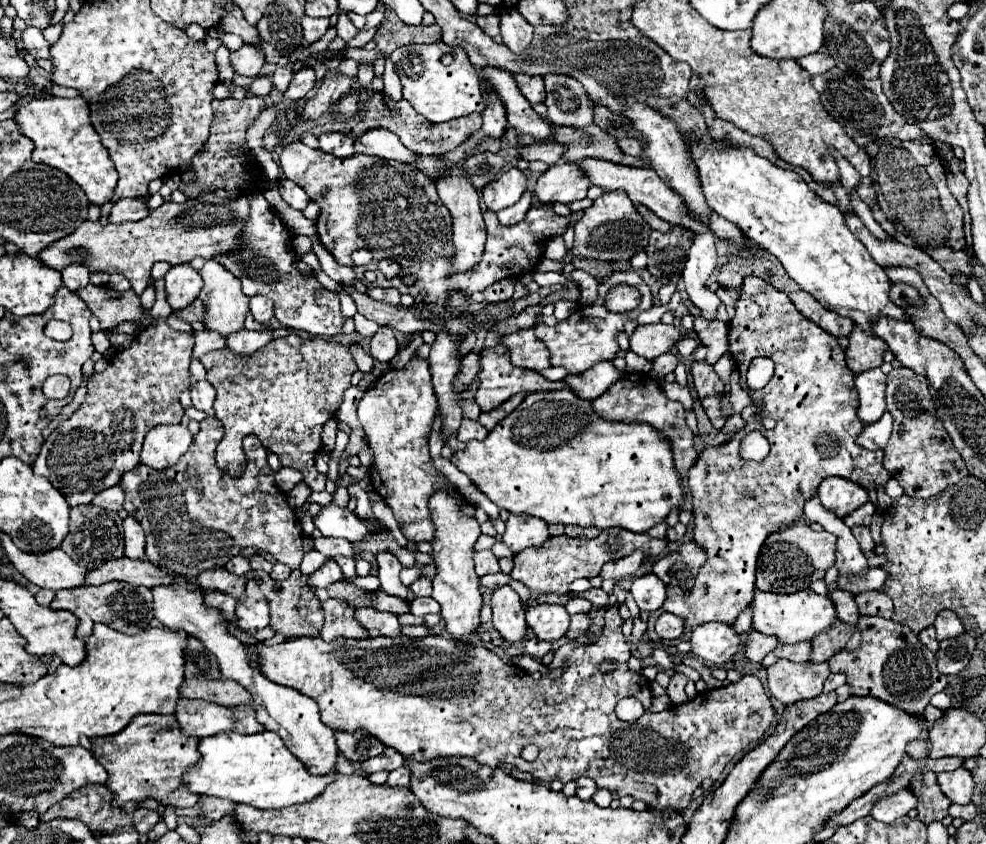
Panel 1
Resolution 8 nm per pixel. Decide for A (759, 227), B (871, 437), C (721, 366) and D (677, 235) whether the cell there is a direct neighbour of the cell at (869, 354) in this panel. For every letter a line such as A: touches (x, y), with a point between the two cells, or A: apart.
A: touches (862, 329)
B: apart
C: apart
D: apart

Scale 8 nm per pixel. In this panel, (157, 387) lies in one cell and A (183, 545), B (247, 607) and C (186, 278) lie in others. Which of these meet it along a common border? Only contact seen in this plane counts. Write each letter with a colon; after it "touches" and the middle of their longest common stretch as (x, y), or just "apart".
A: touches (128, 471)
B: apart
C: touches (165, 295)

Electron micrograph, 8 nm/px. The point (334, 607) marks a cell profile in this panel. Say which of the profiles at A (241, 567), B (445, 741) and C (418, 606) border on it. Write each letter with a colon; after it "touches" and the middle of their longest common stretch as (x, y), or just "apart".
A: apart
B: touches (342, 637)
C: apart

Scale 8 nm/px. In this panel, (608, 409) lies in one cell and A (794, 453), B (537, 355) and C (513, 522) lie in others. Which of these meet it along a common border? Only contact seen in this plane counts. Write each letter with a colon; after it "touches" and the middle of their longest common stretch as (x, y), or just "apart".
A: touches (692, 465)
B: apart
C: apart

